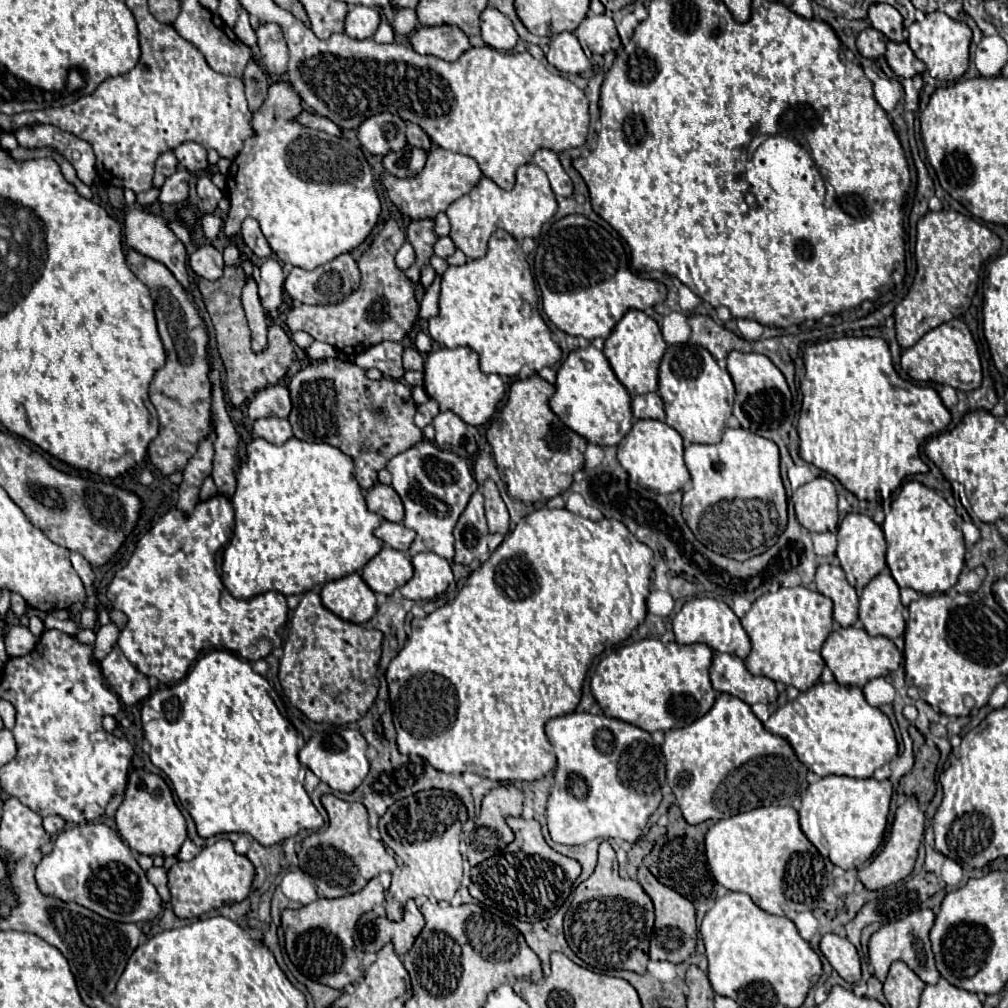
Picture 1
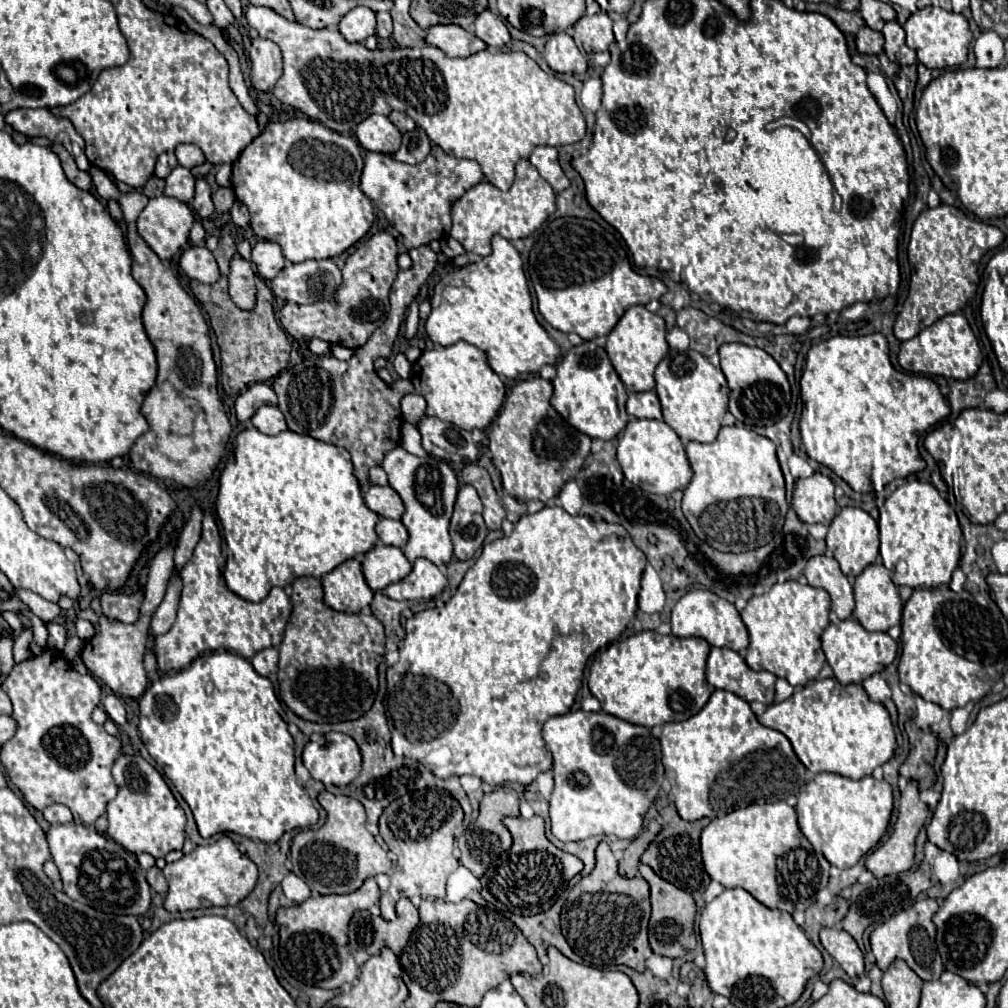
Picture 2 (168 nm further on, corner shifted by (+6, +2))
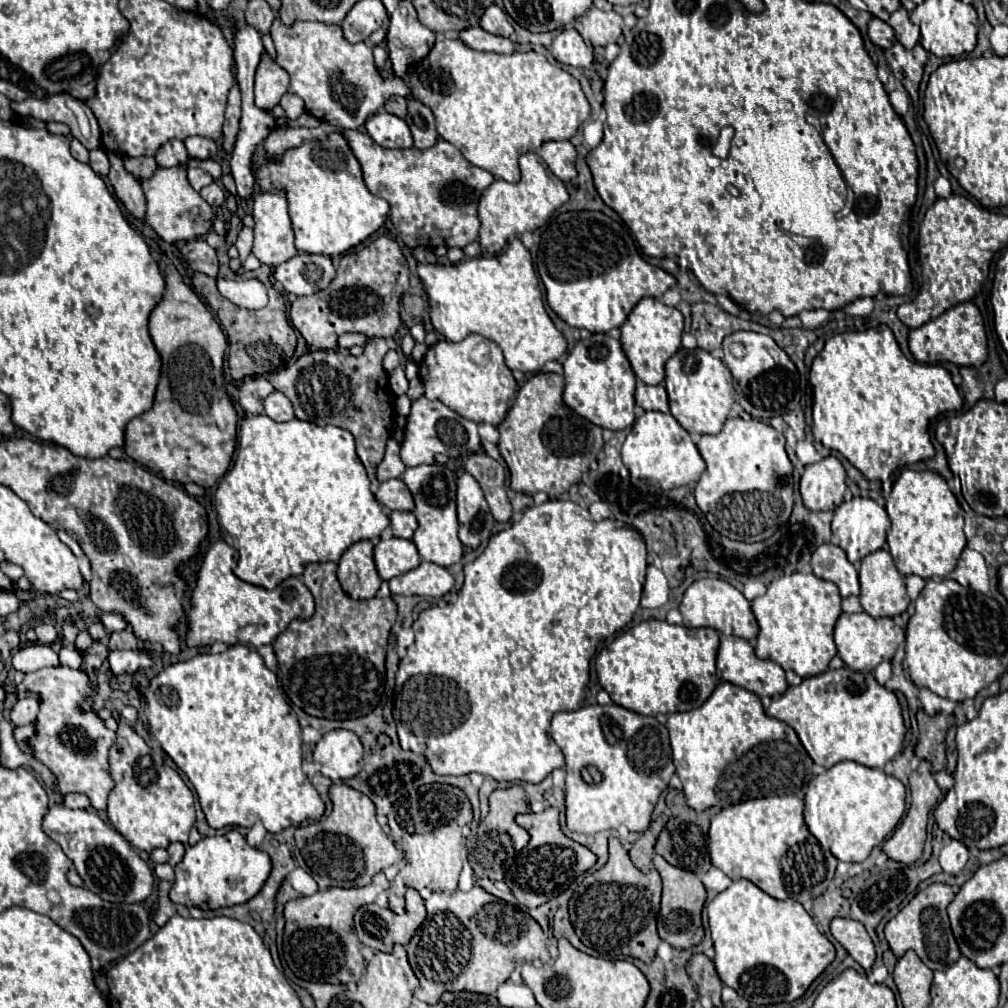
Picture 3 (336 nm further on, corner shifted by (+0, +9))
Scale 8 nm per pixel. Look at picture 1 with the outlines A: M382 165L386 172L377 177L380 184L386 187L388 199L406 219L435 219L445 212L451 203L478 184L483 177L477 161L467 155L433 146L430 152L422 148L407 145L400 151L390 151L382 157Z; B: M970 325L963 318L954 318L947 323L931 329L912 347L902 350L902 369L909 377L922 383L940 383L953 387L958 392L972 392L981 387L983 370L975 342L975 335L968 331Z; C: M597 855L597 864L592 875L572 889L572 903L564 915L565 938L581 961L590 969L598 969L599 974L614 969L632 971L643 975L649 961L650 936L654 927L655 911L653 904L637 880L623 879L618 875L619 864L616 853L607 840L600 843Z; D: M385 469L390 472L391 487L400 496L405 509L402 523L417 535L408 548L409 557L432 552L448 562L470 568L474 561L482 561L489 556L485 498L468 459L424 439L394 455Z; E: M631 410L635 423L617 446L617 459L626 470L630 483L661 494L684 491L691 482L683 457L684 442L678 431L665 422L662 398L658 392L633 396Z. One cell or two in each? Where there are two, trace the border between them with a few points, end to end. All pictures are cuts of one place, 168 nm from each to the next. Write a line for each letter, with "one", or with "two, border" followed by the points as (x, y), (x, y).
A: two, border (427, 152), (423, 166), (414, 176), (398, 177), (385, 173)
B: one
C: one
D: two, border (478, 490), (471, 495), (453, 526), (453, 561)
E: two, border (635, 420), (638, 418), (655, 418), (664, 421)

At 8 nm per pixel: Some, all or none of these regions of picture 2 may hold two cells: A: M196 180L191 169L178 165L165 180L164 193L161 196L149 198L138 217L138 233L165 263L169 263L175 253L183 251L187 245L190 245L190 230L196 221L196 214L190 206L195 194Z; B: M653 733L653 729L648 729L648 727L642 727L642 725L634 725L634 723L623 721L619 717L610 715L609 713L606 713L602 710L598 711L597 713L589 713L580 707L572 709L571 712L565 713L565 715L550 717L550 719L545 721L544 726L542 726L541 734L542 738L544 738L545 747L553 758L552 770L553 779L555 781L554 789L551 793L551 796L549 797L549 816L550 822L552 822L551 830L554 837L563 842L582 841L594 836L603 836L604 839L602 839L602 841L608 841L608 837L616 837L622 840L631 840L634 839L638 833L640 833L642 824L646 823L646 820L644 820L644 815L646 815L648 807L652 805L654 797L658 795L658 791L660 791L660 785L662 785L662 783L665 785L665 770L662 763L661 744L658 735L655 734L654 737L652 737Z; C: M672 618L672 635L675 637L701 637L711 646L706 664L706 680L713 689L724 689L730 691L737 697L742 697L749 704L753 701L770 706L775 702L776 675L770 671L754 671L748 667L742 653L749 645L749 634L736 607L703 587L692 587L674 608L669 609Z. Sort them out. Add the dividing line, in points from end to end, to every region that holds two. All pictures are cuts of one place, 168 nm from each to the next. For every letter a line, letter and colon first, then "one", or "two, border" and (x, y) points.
A: two, border (163, 194), (174, 196), (189, 205)
B: one
C: two, border (711, 647), (727, 647), (741, 653)

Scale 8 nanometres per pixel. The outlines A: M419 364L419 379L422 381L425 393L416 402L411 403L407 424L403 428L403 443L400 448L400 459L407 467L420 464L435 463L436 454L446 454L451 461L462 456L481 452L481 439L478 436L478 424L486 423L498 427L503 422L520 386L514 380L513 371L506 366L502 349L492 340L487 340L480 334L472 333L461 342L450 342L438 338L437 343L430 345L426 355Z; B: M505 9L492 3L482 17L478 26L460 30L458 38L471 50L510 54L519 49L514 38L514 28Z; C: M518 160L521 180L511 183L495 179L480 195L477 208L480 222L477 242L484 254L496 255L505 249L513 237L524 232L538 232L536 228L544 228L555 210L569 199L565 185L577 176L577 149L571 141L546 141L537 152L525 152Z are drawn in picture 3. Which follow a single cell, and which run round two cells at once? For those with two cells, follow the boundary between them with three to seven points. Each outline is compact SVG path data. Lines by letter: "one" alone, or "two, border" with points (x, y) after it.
A: two, border (423, 395), (430, 399), (441, 401), (463, 417), (471, 419), (477, 424)
B: two, border (478, 25), (491, 33), (511, 39)
C: two, border (537, 152), (537, 155), (547, 167), (565, 184)

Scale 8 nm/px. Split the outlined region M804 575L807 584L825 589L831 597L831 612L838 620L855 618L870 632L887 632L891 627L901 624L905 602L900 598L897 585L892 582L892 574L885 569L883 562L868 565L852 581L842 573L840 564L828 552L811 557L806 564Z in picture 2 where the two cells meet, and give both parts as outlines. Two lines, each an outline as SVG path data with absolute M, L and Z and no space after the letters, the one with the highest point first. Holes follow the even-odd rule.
M828 552L811 557L806 564L804 575L807 584L825 589L831 597L831 612L838 620L851 618L854 612L852 581L842 573L840 564Z
M877 561L868 565L852 579L855 606L853 618L870 632L887 632L891 627L901 624L902 610L905 602L900 598L897 585L892 582L892 574L885 569L883 562Z

